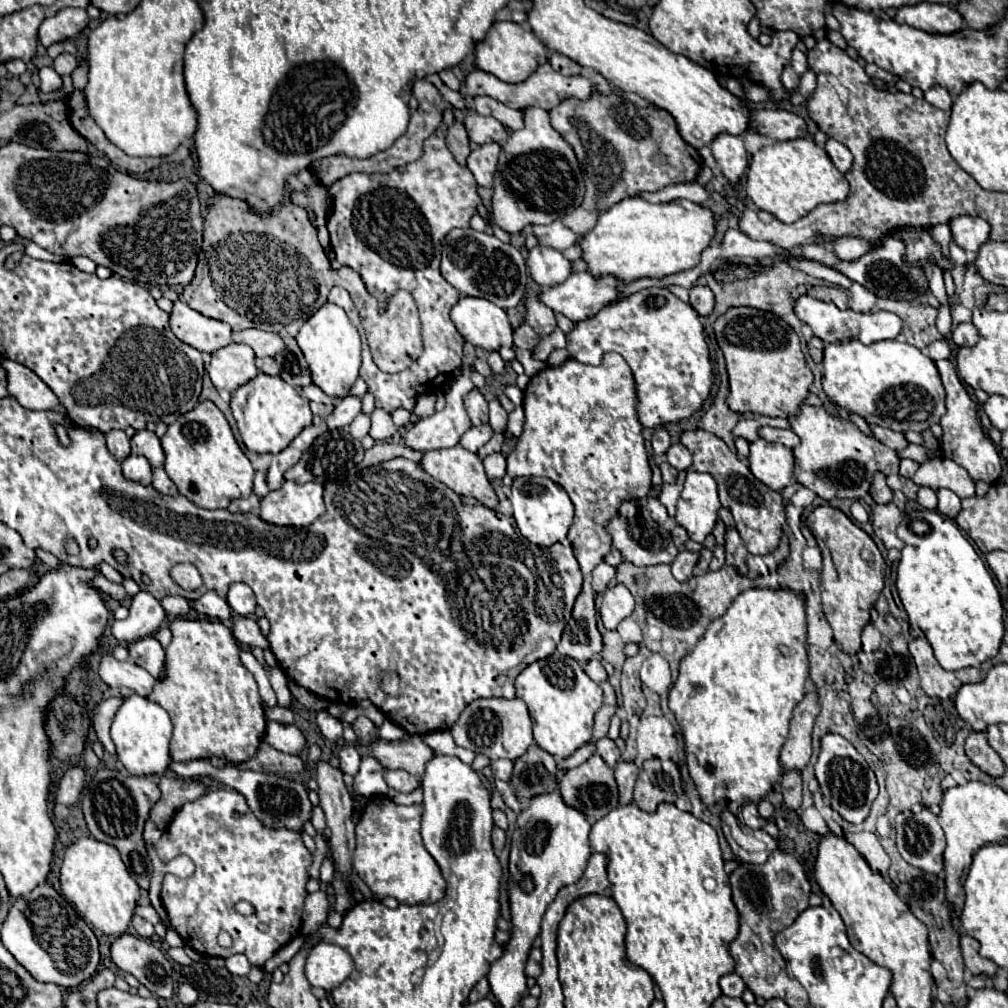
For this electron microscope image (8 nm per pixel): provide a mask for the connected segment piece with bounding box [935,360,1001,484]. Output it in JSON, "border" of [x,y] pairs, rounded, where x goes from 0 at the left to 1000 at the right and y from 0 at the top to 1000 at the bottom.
{"border":[[[930,357],[928,363],[934,371],[934,377],[936,377],[936,383],[938,383],[938,389],[939,389],[939,411],[932,419],[934,425],[936,425],[936,435],[934,435],[936,452],[943,454],[951,462],[955,462],[967,478],[969,476],[977,476],[981,480],[989,478],[991,472],[993,472],[993,452],[991,452],[987,440],[983,438],[983,435],[973,425],[973,419],[969,415],[967,399],[961,395],[959,387],[955,385],[955,381],[949,373],[947,363],[941,357]]]}

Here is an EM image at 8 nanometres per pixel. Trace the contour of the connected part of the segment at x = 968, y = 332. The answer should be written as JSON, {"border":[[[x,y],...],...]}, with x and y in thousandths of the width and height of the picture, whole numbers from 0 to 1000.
{"border":[[[951,321],[945,327],[945,339],[949,343],[967,343],[971,337],[971,329],[965,321]]]}

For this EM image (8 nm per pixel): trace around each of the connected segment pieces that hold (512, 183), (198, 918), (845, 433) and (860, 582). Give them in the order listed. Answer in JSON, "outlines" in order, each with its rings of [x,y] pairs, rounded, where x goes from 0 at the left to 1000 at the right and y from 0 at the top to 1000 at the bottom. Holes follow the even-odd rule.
{"outlines":[[[[525,107],[519,111],[521,127],[507,131],[497,149],[491,171],[489,220],[505,232],[517,230],[525,222],[545,222],[578,200],[578,171],[566,143],[547,125],[545,111]]],[[[215,782],[193,796],[186,796],[172,812],[168,821],[162,825],[160,833],[154,837],[154,843],[162,855],[168,855],[180,847],[188,849],[193,855],[193,867],[188,871],[176,871],[172,867],[164,867],[160,881],[160,895],[168,907],[170,919],[182,931],[186,938],[201,948],[219,948],[227,946],[243,946],[249,956],[261,958],[277,940],[289,935],[299,925],[299,905],[301,895],[305,891],[305,875],[307,875],[307,859],[311,855],[309,845],[303,841],[299,833],[299,825],[287,821],[265,821],[259,813],[249,806],[245,794],[235,784]],[[243,893],[253,899],[253,907],[241,909],[235,907],[231,897]],[[223,923],[229,927],[229,940],[219,940],[215,937],[217,925]]],[[[795,401],[793,409],[781,417],[785,421],[785,427],[795,437],[787,444],[789,474],[795,482],[807,486],[813,494],[854,496],[862,490],[862,480],[868,468],[876,468],[878,472],[892,468],[890,448],[872,437],[858,433],[842,415],[826,415],[814,403],[807,405]]],[[[811,502],[803,511],[801,521],[816,548],[814,599],[816,599],[818,613],[826,623],[828,637],[834,641],[834,645],[838,649],[846,651],[854,645],[854,627],[856,627],[858,619],[862,617],[864,603],[868,601],[868,597],[876,585],[878,558],[876,558],[874,548],[870,546],[868,538],[852,522],[848,522],[834,506],[826,504],[826,502]],[[856,544],[864,546],[864,550],[866,550],[864,556],[858,556],[854,552]]]]}

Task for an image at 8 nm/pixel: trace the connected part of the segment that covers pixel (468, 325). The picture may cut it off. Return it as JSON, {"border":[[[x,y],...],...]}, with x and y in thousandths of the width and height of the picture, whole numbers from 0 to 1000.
{"border":[[[457,294],[447,306],[447,317],[455,331],[469,343],[485,349],[497,343],[509,343],[507,321],[501,308],[481,296]]]}

